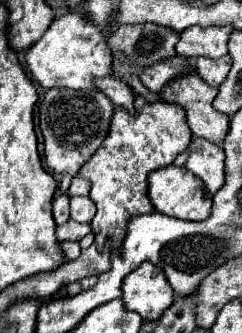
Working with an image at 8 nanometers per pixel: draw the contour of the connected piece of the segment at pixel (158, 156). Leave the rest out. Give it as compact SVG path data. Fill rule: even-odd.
M137 95L133 115L127 109L115 109L103 147L83 165L79 173L93 183L89 197L97 205L97 215L91 221L97 247L105 247L105 243L111 241L111 249L119 249L127 235L129 219L155 211L147 197L147 177L151 171L171 165L175 157L189 147L189 143L191 129L187 127L185 111L179 105L163 101L147 105L145 99Z

